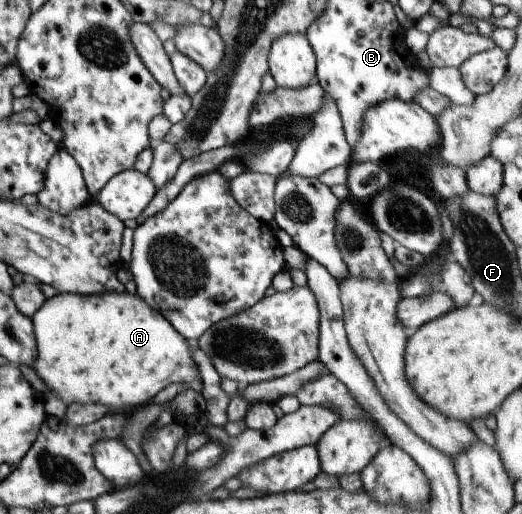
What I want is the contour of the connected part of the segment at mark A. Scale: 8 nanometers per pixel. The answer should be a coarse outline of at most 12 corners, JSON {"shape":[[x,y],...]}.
{"shape":[[139,294],[33,314],[49,391],[111,410],[203,389],[196,344]]}

